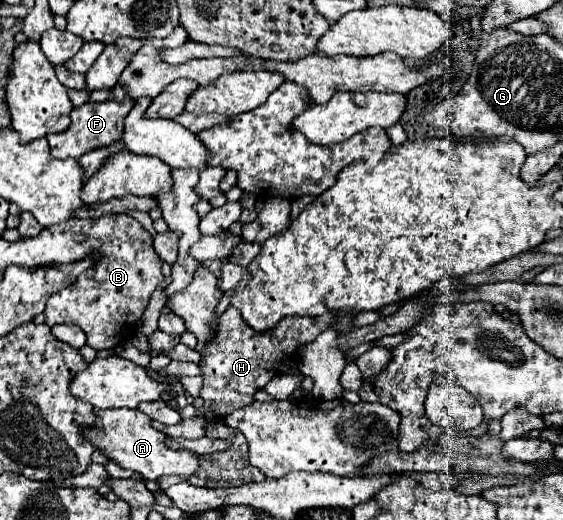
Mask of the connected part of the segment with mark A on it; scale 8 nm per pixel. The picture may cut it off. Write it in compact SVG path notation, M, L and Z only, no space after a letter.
M116 408L116 410L96 410L102 418L102 428L86 430L86 438L100 448L110 460L134 472L166 472L164 476L180 476L182 480L192 478L198 472L198 456L190 450L172 450L166 446L168 436L152 428L152 420L138 408Z

